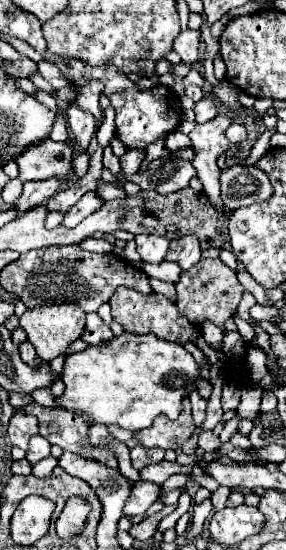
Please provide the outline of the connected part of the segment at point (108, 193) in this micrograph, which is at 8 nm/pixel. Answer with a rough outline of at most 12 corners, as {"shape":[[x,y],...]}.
{"shape":[[97,180],[97,194],[101,200],[117,200],[127,196],[123,186]]}

